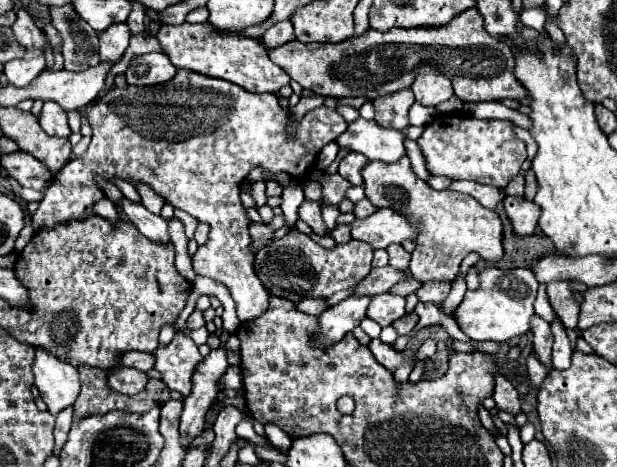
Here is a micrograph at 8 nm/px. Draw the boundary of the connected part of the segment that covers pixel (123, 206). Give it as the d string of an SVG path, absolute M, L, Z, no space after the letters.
M123 196L119 202L115 202L115 206L123 214L127 214L127 218L137 226L137 230L143 236L147 236L147 238L151 238L153 242L159 242L159 244L171 242L169 232L167 232L167 222L161 216L149 212L141 202L133 202L133 200Z

